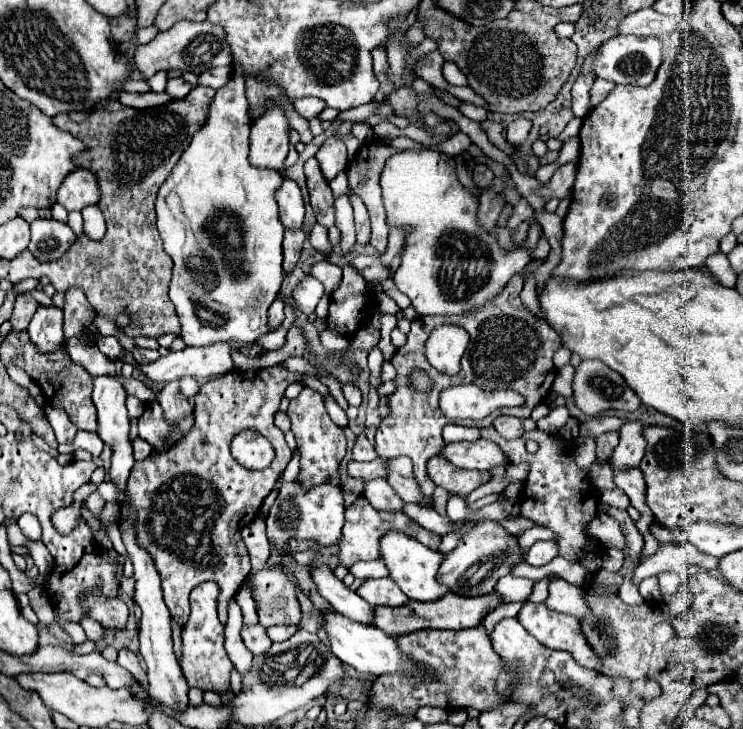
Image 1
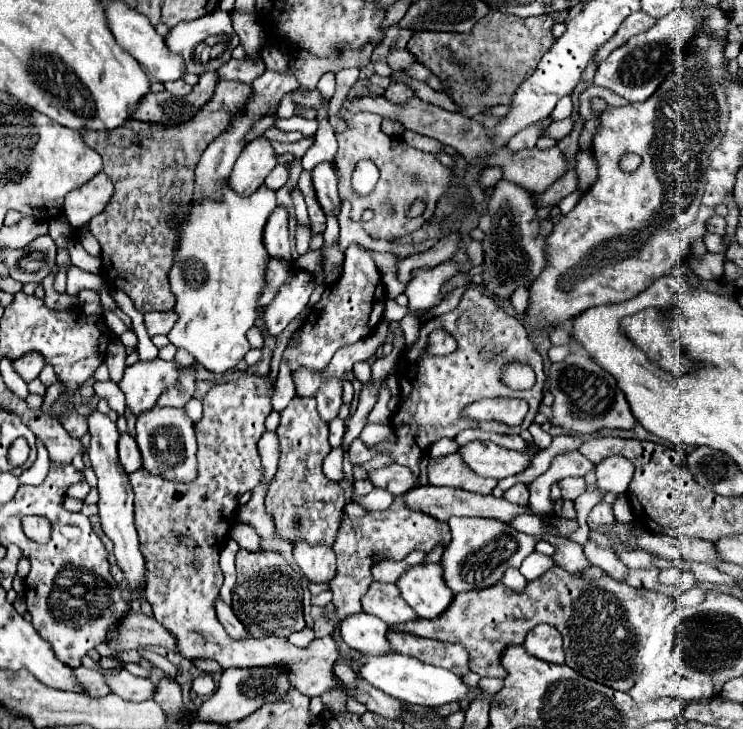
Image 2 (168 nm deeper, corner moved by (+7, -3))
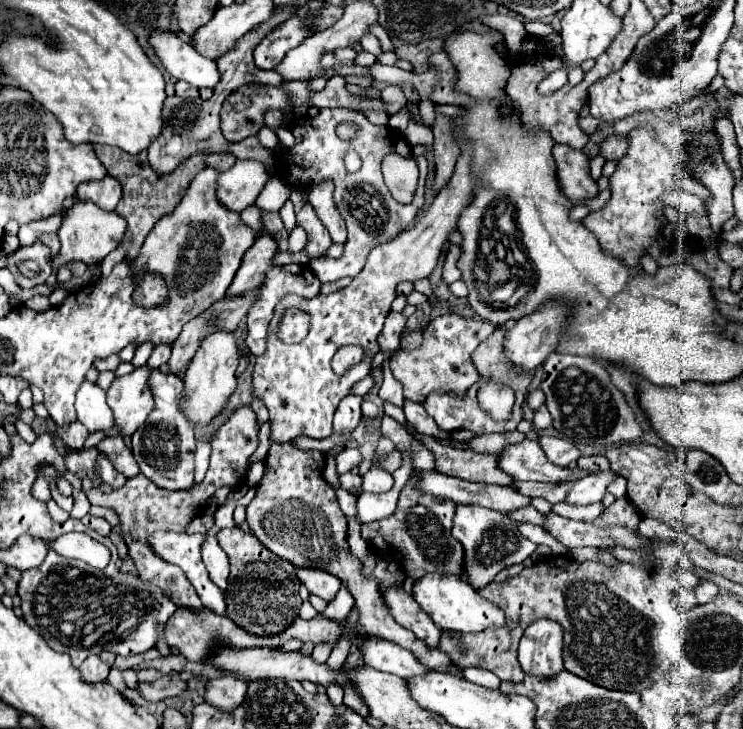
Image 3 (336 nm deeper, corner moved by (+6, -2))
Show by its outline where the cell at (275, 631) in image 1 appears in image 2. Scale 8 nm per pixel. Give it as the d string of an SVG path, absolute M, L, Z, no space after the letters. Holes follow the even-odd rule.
M311 629L295 631L295 633L291 633L291 635L289 635L289 641L291 641L293 645L297 645L297 647L307 647L313 639L315 639L315 635L313 635L313 631L311 631Z

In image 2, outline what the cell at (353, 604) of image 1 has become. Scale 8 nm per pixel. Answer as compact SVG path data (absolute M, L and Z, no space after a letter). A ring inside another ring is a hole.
M357 613L357 615L347 615L343 619L341 627L341 637L345 643L361 653L371 653L371 655L383 655L389 653L391 647L385 639L387 625L377 619L375 615L369 613Z

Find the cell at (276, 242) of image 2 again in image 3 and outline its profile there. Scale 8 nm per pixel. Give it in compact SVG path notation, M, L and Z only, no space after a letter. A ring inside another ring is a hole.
M264 234L260 236L254 246L244 254L242 266L238 268L234 282L230 284L226 298L236 298L238 294L244 294L244 290L254 290L254 286L260 286L266 278L266 272L272 270L272 258L276 254L276 242Z

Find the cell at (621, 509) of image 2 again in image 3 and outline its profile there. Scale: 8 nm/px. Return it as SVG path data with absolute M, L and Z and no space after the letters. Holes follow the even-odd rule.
M616 474L614 482L610 482L610 486L608 486L608 492L614 494L614 498L626 496L626 480L624 480L620 474Z

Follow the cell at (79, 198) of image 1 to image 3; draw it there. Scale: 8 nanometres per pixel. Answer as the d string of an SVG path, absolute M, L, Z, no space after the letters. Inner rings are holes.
M106 176L98 182L84 182L78 186L78 200L90 200L104 210L114 210L122 198L122 186L116 178Z

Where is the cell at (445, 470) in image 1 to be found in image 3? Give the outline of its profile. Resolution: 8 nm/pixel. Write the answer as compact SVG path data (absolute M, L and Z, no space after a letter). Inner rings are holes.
M422 436L422 442L428 450L434 452L436 470L442 474L456 476L456 478L470 480L470 482L486 482L486 484L500 484L500 486L510 486L514 482L514 478L510 478L510 474L506 474L498 466L500 454L456 450L428 436Z

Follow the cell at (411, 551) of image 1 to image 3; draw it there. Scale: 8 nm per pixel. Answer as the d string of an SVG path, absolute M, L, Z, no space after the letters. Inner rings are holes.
M426 574L420 582L414 584L414 600L438 628L448 628L460 634L476 634L490 626L504 626L502 610L498 610L498 606L494 606L492 602L484 600L478 588L470 586L470 582L452 574Z

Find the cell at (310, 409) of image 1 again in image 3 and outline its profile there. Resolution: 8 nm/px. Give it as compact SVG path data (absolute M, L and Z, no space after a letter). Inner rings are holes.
M270 444L268 456L264 460L266 470L258 484L256 498L246 508L246 522L252 534L266 546L272 554L288 560L296 568L320 568L328 574L340 578L348 592L356 600L358 622L368 634L376 634L386 638L410 652L432 670L446 670L450 666L450 658L436 650L428 650L424 642L420 642L410 630L402 628L386 610L384 598L380 594L378 582L372 576L362 574L362 562L350 554L350 546L346 542L348 522L344 512L338 506L334 490L322 478L322 452L302 452L288 444Z

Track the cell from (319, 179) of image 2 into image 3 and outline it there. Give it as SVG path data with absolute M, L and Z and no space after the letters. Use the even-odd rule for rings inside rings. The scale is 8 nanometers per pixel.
M322 182L322 184L310 186L308 188L308 202L312 204L318 218L322 220L322 224L330 232L332 242L334 244L344 244L346 242L346 226L342 222L340 212L334 206L332 192L334 192L332 182Z

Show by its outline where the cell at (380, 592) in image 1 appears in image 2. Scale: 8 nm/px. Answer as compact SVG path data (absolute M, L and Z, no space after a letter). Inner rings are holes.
M373 581L369 591L361 599L363 611L383 619L387 625L405 623L415 619L415 611L401 599L399 589L393 583L377 583Z

